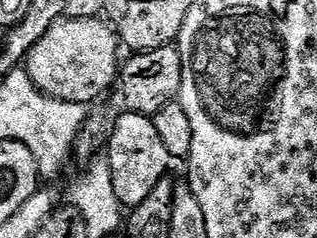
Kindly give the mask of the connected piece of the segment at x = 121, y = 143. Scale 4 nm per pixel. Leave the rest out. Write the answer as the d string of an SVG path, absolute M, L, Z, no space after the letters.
M122 112L114 122L114 131L111 134L109 131L108 144L109 140L112 188L116 188L116 196L122 201L123 207L133 208L143 202L162 178L167 177L169 170L166 169L172 165L170 153L156 132L153 117L144 114Z

